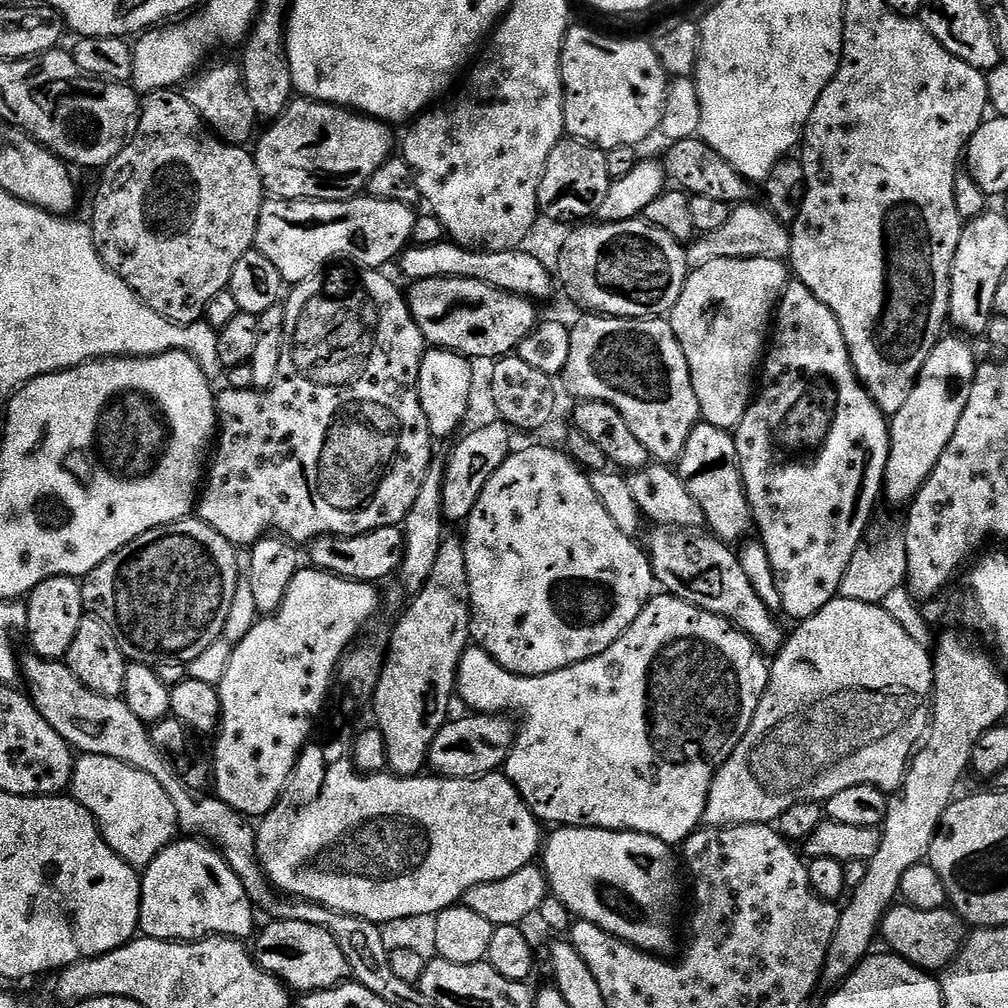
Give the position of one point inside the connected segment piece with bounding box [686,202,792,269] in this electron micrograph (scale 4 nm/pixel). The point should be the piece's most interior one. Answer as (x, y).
(751, 232)

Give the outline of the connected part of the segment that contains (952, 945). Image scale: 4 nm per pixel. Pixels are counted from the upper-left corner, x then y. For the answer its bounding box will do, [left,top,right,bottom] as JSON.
[882,906,966,974]

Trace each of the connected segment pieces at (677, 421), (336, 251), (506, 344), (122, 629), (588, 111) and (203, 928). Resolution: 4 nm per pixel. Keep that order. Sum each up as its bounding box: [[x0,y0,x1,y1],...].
[[562,314,702,465],[255,194,417,285],[407,278,537,362],[80,518,242,665],[560,27,670,148],[139,838,257,942]]

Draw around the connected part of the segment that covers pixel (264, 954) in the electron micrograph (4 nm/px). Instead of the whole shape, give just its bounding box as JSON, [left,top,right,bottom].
[254,920,352,994]

